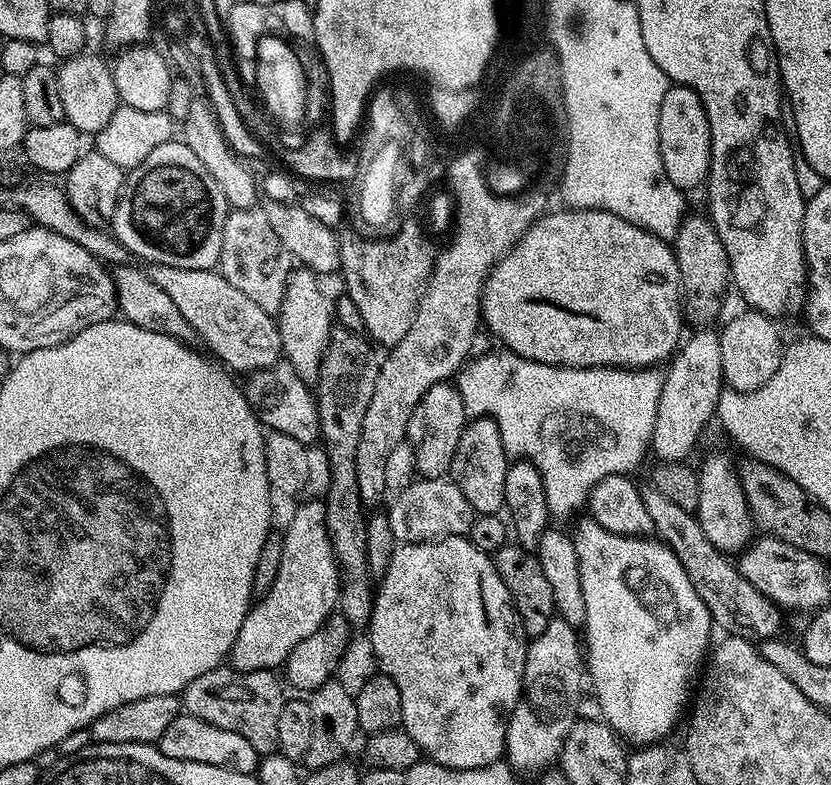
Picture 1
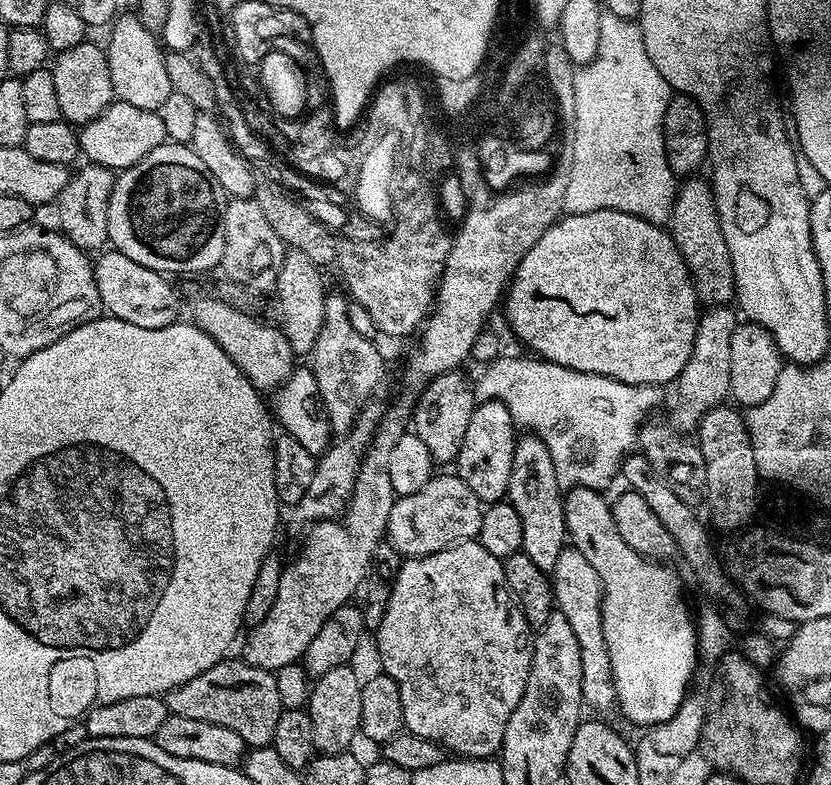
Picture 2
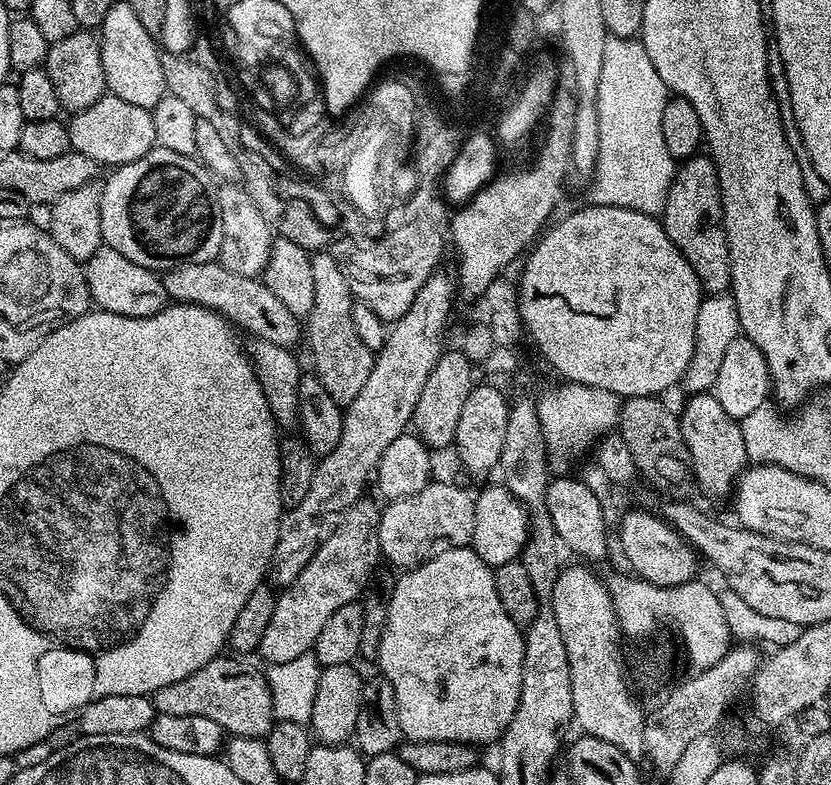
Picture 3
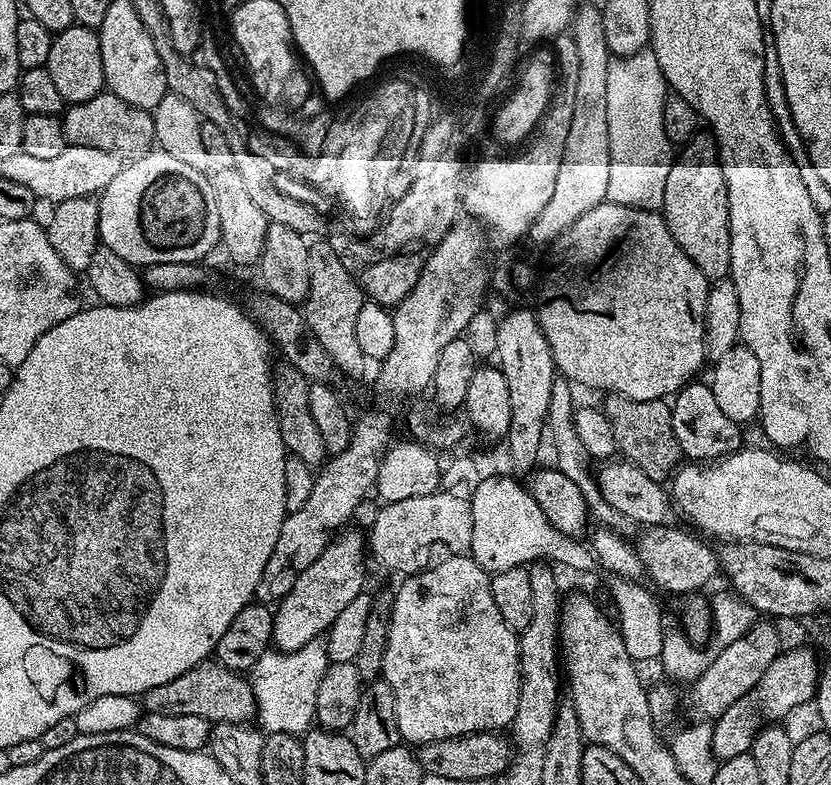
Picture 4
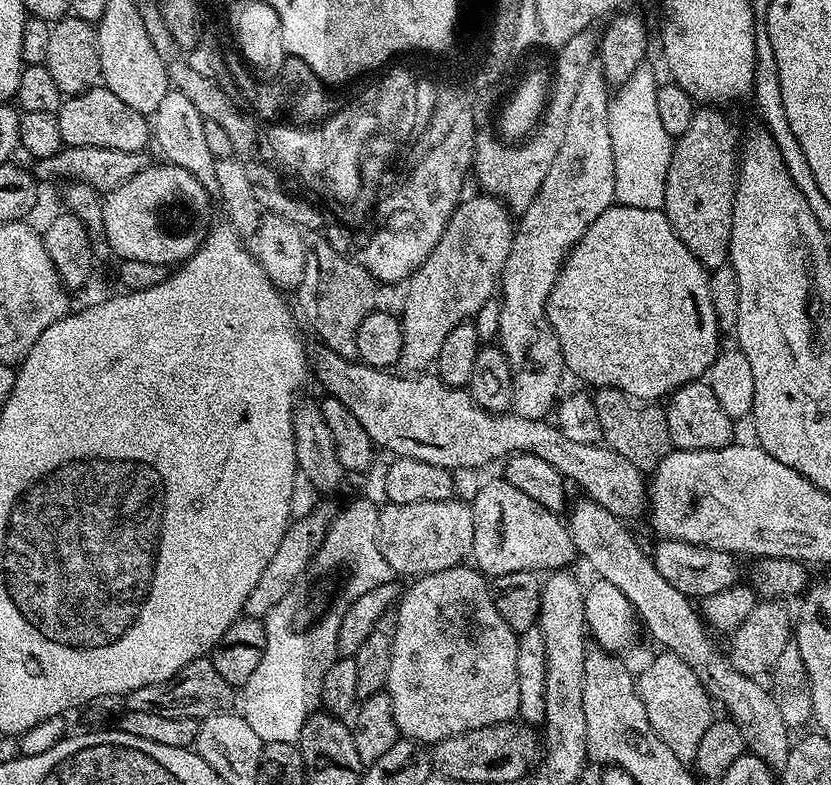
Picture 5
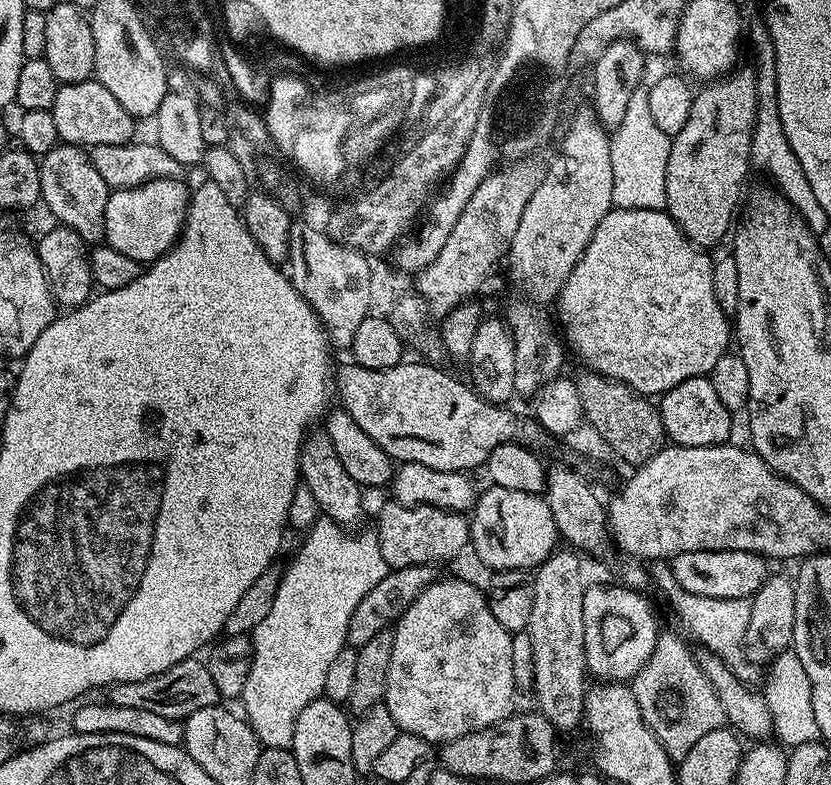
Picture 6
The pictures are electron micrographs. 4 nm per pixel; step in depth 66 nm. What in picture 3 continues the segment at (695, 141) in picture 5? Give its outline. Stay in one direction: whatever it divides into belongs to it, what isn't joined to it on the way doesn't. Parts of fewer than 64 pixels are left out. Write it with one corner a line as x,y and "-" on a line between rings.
689,156
677,167
666,198
662,223
670,242
674,242
686,262
690,262
701,289
708,294
728,292
732,286
732,263
724,229
724,211
720,205
720,183
711,156

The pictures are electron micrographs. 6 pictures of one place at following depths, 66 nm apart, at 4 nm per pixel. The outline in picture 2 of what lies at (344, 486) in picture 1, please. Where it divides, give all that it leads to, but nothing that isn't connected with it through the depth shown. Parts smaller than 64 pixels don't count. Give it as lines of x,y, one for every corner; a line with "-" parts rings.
332,291
325,295
322,328
318,330
318,338
310,353
310,359
312,359
310,367
314,374
314,382
318,382
318,394
322,398
324,413
337,437
342,437
350,431
357,418
360,417
360,411
364,405
373,399
372,388
376,387
384,376
384,360
380,357
379,350
375,348
372,340
362,338
362,334
354,330
348,313
349,301
343,295
341,296

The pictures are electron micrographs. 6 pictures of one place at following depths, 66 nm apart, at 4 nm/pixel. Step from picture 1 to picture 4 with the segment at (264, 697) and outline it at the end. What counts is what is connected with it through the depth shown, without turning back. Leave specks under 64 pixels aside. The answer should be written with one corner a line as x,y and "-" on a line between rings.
217,662
199,664
170,682
162,682
162,686
154,686
143,693
142,708
154,714
195,714
221,724
248,724
256,714
251,683
241,673
232,672

